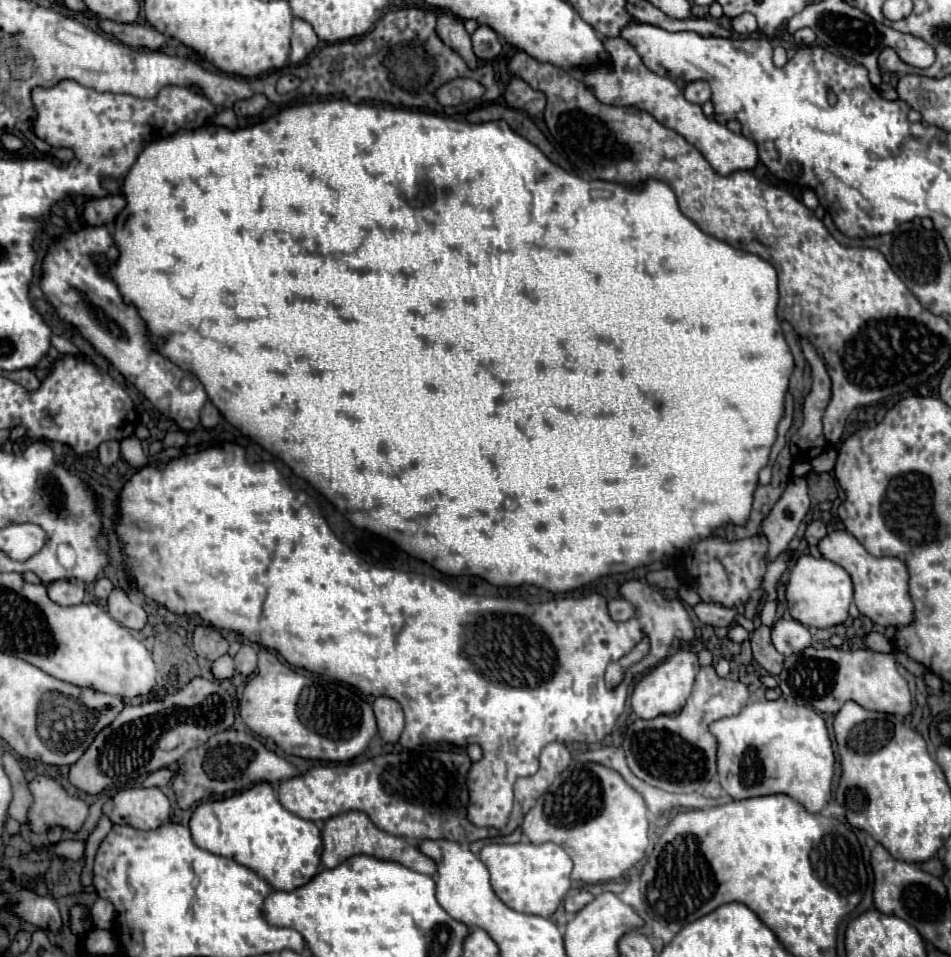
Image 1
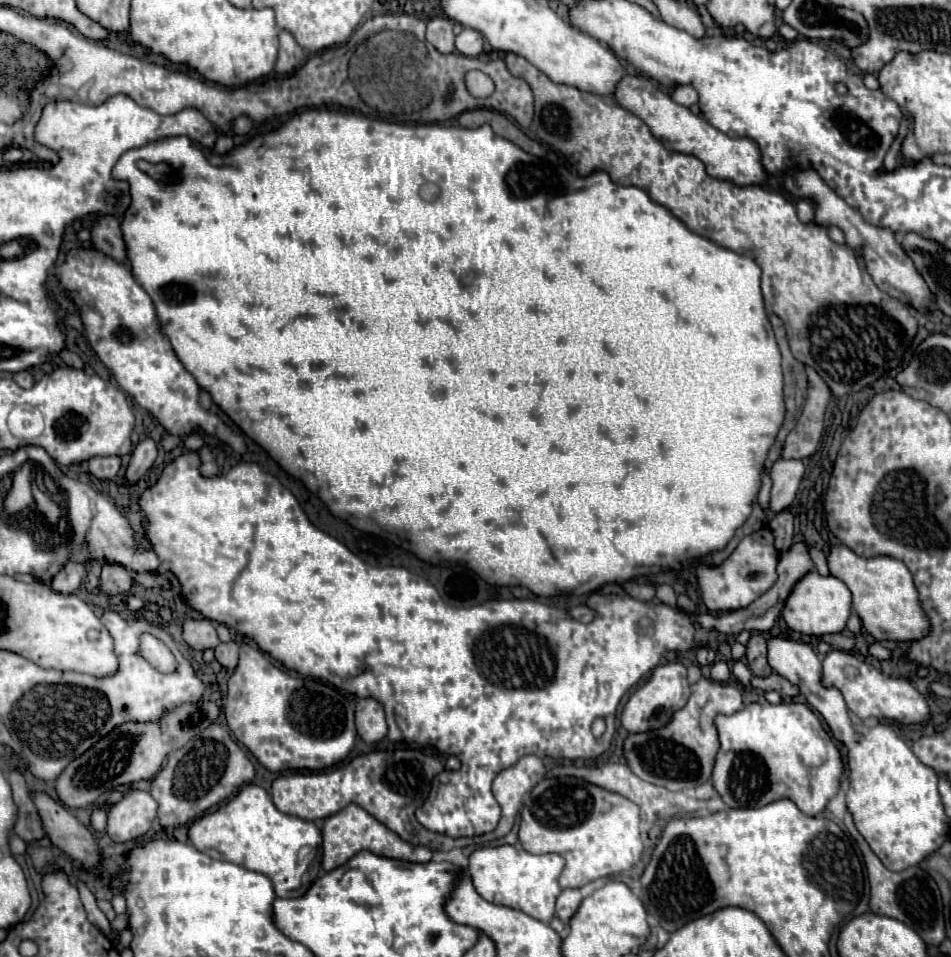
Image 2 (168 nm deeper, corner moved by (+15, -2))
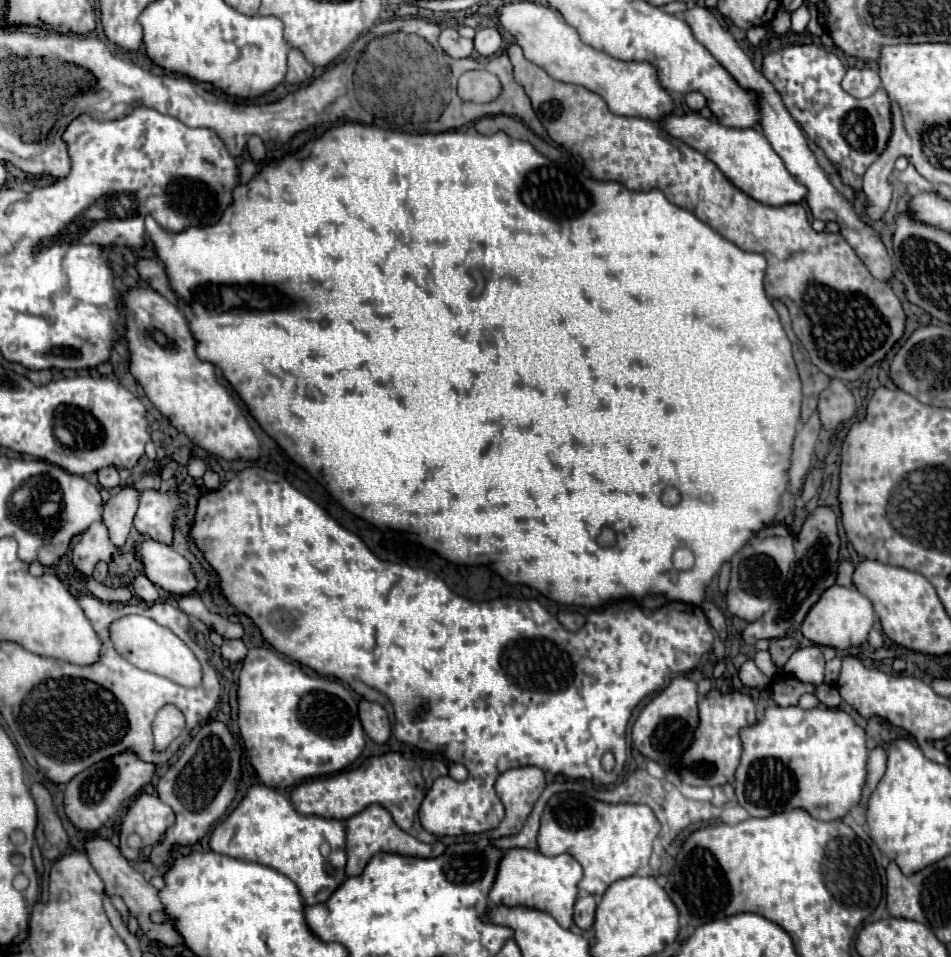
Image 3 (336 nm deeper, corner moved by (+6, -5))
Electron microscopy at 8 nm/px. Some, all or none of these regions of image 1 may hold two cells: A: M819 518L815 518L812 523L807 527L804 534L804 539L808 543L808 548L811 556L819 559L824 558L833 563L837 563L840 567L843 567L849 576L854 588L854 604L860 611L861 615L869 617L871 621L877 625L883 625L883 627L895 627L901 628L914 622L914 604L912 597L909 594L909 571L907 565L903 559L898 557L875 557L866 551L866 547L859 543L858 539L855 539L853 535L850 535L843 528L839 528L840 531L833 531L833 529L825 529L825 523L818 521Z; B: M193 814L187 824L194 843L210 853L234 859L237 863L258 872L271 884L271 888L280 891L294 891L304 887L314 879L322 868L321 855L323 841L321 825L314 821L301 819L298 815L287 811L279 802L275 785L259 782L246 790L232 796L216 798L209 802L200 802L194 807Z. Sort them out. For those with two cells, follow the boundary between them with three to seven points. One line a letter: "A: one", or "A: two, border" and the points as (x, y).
A: two, border (829, 530), (817, 546), (822, 557)
B: one

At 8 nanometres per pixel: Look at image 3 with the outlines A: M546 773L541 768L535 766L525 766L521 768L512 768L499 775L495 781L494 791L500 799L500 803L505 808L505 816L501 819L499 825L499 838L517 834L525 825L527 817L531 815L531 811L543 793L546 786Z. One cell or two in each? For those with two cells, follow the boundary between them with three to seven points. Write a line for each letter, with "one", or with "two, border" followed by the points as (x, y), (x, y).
A: one

